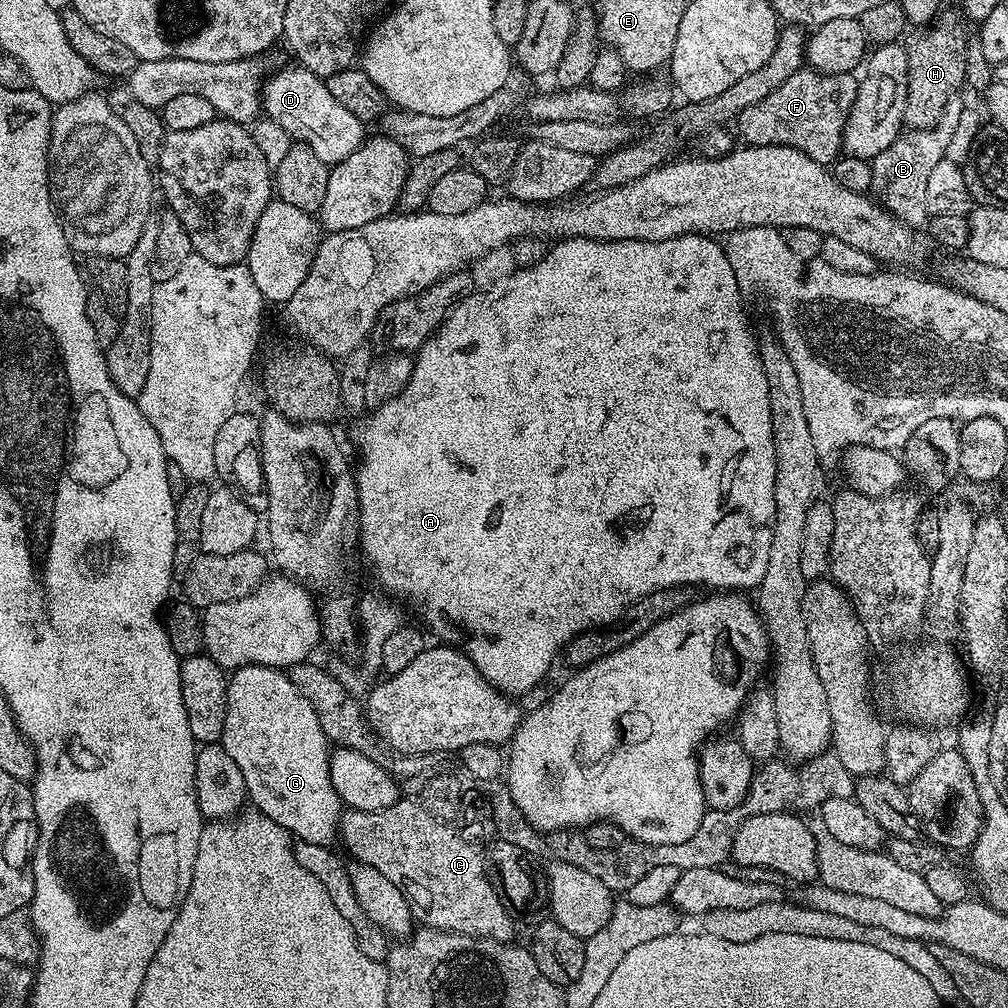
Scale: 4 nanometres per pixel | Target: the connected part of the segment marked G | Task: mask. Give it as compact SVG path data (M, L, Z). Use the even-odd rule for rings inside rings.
M246 664L231 673L222 745L242 772L247 799L255 811L278 822L297 841L331 845L337 839L342 805L330 782L330 744L324 739L324 725L314 714L314 706L298 694L287 671L267 664Z

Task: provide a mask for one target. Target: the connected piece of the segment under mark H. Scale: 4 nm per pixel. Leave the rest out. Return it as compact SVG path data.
M941 11L931 24L907 33L908 85L904 123L913 129L930 128L941 120L946 110L946 102L950 102L959 93L956 91L960 87L965 87L964 75L968 61L966 50L970 33L964 29L965 21L961 13L956 12Z

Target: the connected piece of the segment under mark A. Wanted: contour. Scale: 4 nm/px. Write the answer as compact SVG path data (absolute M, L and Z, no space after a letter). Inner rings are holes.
M693 234L693 235L691 235L691 236L675 236L675 237L674 237L674 238L670 238L670 239L669 239L669 240L659 240L659 241L658 241L658 242L646 242L646 241L645 241L645 240L591 240L591 239L590 239L590 238L582 238L582 237L581 237L581 236L570 236L570 237L567 237L567 238L560 238L560 239L557 239L557 240L556 240L556 241L555 241L555 243L553 243L553 244L556 244L556 245L554 245L554 246L553 246L553 244L552 244L552 245L551 245L551 247L549 247L549 248L548 248L548 249L547 249L547 251L546 251L546 252L545 252L545 254L544 254L544 257L543 257L543 258L542 258L542 262L538 262L538 263L537 263L537 264L535 264L535 265L534 265L534 266L530 266L530 267L529 267L529 268L517 268L517 269L516 269L516 272L515 272L515 273L514 273L514 274L510 274L510 278L502 278L502 282L498 282L498 283L497 283L497 284L495 284L495 285L494 285L494 286L490 286L490 287L489 287L489 288L485 288L485 289L483 289L483 290L476 290L476 291L473 291L473 293L472 293L472 295L470 295L470 296L466 296L466 297L464 297L464 301L463 301L463 302L462 302L462 303L461 303L461 304L458 304L458 305L456 305L456 307L455 307L455 308L453 308L453 309L452 309L452 311L451 311L451 312L449 312L449 314L448 314L448 319L447 319L447 320L445 320L445 321L444 321L444 323L443 323L443 324L441 324L441 325L440 325L440 327L439 327L439 328L437 328L437 329L436 329L436 331L435 331L435 332L433 332L433 333L432 333L432 335L431 335L431 336L429 336L429 338L428 338L428 340L427 340L427 342L425 342L425 344L423 344L423 346L422 346L422 347L420 347L420 348L419 348L419 349L418 349L418 351L417 351L417 352L416 352L416 353L415 353L415 356L414 356L414 363L413 363L413 365L412 365L412 373L411 373L411 374L410 374L410 380L409 380L409 382L408 382L408 385L407 385L407 386L406 386L406 387L404 387L404 389L402 389L402 390L401 390L401 391L400 391L400 393L398 393L398 394L397 394L397 395L396 395L396 396L395 396L395 397L394 397L394 398L390 398L390 399L389 399L389 400L388 400L388 401L386 401L386 403L384 403L384 404L380 404L380 405L379 405L379 406L377 406L377 407L376 407L376 408L373 408L373 409L371 409L371 411L369 411L369 412L368 412L368 413L367 413L367 415L365 415L365 416L364 416L364 417L363 417L363 420L362 420L362 421L364 421L364 425L362 425L362 426L361 426L361 428L360 428L360 433L358 433L358 434L357 434L357 436L356 436L356 444L357 444L357 446L358 446L358 447L360 447L360 456L361 456L361 458L362 458L362 459L364 459L364 461L362 461L362 462L361 462L361 464L360 464L360 465L358 465L358 466L357 466L357 465L355 465L355 468L354 468L354 475L355 475L355 477L356 477L356 489L357 489L357 490L358 490L358 502L359 502L359 503L360 503L360 506L359 506L359 509L358 509L358 552L359 552L359 555L360 555L360 552L361 552L361 554L362 554L362 555L364 555L364 560L365 560L365 562L366 562L366 563L368 563L368 564L369 564L369 566L370 566L370 567L372 567L372 572L373 572L373 574L374 574L374 575L376 575L376 576L377 576L377 578L378 578L378 579L380 579L380 584L381 584L381 586L380 586L380 585L379 585L379 587L380 587L380 588L381 588L381 589L383 589L383 591L384 591L384 592L385 592L385 593L388 593L388 594L394 594L394 593L392 593L392 592L397 592L397 594L398 594L398 595L400 595L400 596L401 596L401 597L400 597L400 596L398 596L398 595L396 595L396 596L397 596L397 597L399 597L399 599L400 599L400 600L401 600L401 601L404 601L404 600L409 600L409 602L410 602L410 603L412 603L412 604L413 604L413 606L414 606L414 607L416 607L416 608L417 608L417 610L418 610L418 611L420 611L420 616L421 616L421 618L422 618L422 619L424 619L424 620L425 620L425 622L426 622L426 623L428 623L428 624L429 624L429 626L430 626L430 627L432 627L432 628L433 628L433 630L434 630L434 631L436 631L436 632L437 632L437 634L438 634L438 635L440 635L440 636L441 636L441 638L442 638L442 639L444 639L444 640L441 640L441 641L444 641L444 642L448 642L448 641L451 641L451 640L448 640L448 639L450 639L450 638L451 638L451 636L452 636L452 620L453 620L453 622L454 622L454 623L456 623L456 624L457 624L457 626L458 626L458 627L460 627L460 628L461 628L461 630L462 630L462 631L464 631L464 632L465 632L465 634L466 634L466 635L468 635L468 636L472 636L472 637L470 637L470 638L469 638L469 640L468 640L468 641L466 641L466 642L465 642L465 644L462 644L462 648L463 648L463 651L465 651L465 652L467 652L467 654L468 654L468 657L469 657L469 658L470 658L470 662L474 662L474 666L475 666L475 667L476 667L476 669L478 669L478 671L479 671L479 672L480 672L480 673L481 673L481 674L482 674L482 678L486 678L486 682L490 682L490 683L491 683L491 684L492 684L492 685L494 685L494 686L495 686L495 687L496 687L496 688L497 688L497 690L499 690L499 691L500 691L500 692L504 692L504 693L506 693L506 695L508 695L508 696L510 696L510 697L513 697L513 698L520 698L520 695L522 695L522 694L523 694L523 692L528 692L528 691L530 691L530 690L531 690L531 688L536 688L536 687L538 687L538 686L539 686L539 684L540 684L540 683L542 683L542 682L543 682L543 680L544 680L544 675L546 675L546 674L547 674L547 672L548 672L548 671L550 671L550 670L551 670L551 668L552 668L552 659L554 659L554 658L555 658L555 656L556 656L556 655L558 655L558 654L559 654L559 652L560 652L560 655L561 655L561 652L562 652L562 649L563 649L563 648L564 648L564 647L565 647L565 646L567 646L567 645L568 645L568 644L569 644L569 642L570 642L570 641L572 641L572 640L573 640L573 638L575 638L575 636L579 636L579 635L580 635L580 633L582 633L582 632L591 632L591 631L593 631L593 630L603 630L603 629L605 629L605 628L607 628L607 627L609 627L609 626L611 626L611 625L613 625L613 624L615 624L615 623L616 623L616 621L617 621L617 620L619 620L619 619L620 619L620 617L621 617L621 616L623 616L623 614L624 614L624 612L625 612L625 611L626 611L626 609L628 609L628 608L629 608L629 606L631 606L631 604L633 604L633 603L634 603L634 602L638 602L638 601L639 601L639 600L641 600L641 598L643 598L643 596L649 596L649 595L650 595L650 594L654 594L654 593L655 593L655 592L657 592L657 591L658 591L658 590L662 590L662 589L663 589L663 588L679 588L679 587L681 587L681 586L693 586L693 585L692 585L692 584L701 584L701 586L702 586L702 587L704 587L704 590L748 590L748 589L744 589L744 588L752 588L752 590L756 590L756 589L759 589L759 586L760 586L760 583L761 583L761 582L762 582L762 578L763 578L763 577L764 577L764 575L765 575L765 574L766 574L766 562L767 562L767 561L768 561L768 555L769 555L769 554L770 554L770 538L771 538L771 537L772 537L772 527L773 527L773 526L774 526L774 514L775 514L775 513L776 513L776 507L775 507L775 506L774 506L774 474L775 474L775 473L776 473L776 455L775 455L775 454L774 454L774 438L773 438L773 437L772 437L772 419L771 419L771 418L770 418L770 390L766 390L766 374L765 374L765 373L764 373L764 371L763 371L763 370L762 370L762 362L761 362L761 361L760 361L760 349L759 349L759 347L758 347L758 336L757 336L757 333L755 333L755 334L754 334L754 333L752 333L752 328L751 328L751 326L750 326L750 325L748 325L748 316L747 316L747 314L746 314L746 313L744 313L744 303L746 303L746 300L745 300L745 297L744 297L744 296L743 296L743 295L742 295L742 293L741 293L741 291L740 291L740 287L739 287L739 286L738 286L738 278L734 278L734 270L733 270L733 269L732 269L732 267L731 267L731 266L730 266L730 262L729 262L729 261L728 261L728 256L727 256L727 254L726 254L726 253L725 253L725 252L724 252L724 250L723 250L723 247L721 247L721 245L720 245L720 244L719 244L719 243L717 243L717 244L715 244L715 242L714 242L714 241L712 241L712 240L715 240L715 239L713 239L713 237L712 237L712 236L711 236L711 235L708 235L708 234Z

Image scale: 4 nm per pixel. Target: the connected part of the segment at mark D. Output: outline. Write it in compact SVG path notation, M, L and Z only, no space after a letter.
M293 66L293 68L284 68L281 72L274 73L272 81L270 80L271 76L262 88L263 115L265 117L268 115L282 131L296 136L292 138L299 138L309 148L312 148L314 154L318 154L318 158L322 158L324 164L331 166L342 162L342 158L350 158L350 154L354 154L354 150L358 150L364 143L366 139L365 121L354 118L354 114L350 114L350 110L346 110L346 106L342 106L342 102L338 102L334 94L330 94L327 83L321 77L305 68Z

